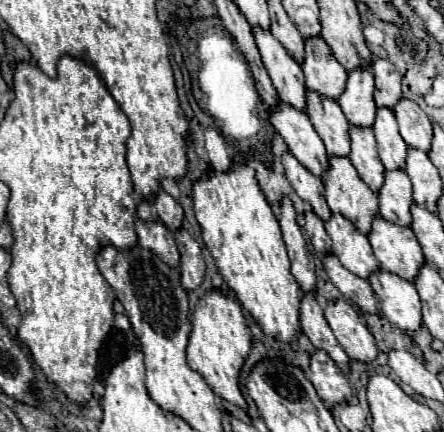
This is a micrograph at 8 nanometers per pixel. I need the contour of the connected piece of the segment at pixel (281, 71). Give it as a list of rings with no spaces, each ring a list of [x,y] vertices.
[[[257,27],[253,29],[253,35],[261,51],[263,65],[269,71],[281,101],[295,107],[297,111],[305,111],[307,89],[305,89],[305,77],[301,67],[289,57],[287,49],[269,31],[263,31]]]

